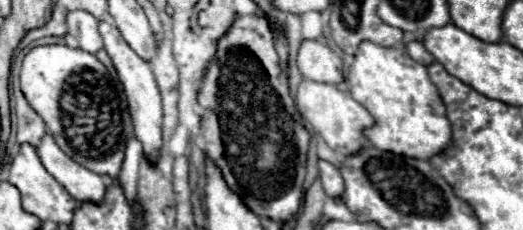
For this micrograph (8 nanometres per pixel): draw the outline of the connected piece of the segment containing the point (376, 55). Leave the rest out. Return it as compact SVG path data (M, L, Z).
M363 41L357 49L355 61L347 75L349 91L375 119L363 133L371 145L405 157L429 159L433 153L441 153L451 141L451 125L445 117L445 105L437 93L437 87L427 75L427 67L413 61L405 53L405 45L379 47L371 41Z

